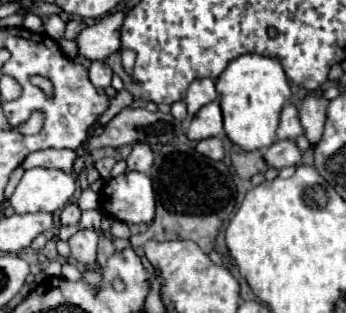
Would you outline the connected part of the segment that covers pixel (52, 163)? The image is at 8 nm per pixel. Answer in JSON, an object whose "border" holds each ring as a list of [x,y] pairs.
{"border":[[[47,148],[47,150],[39,150],[29,154],[23,160],[23,168],[53,168],[53,170],[63,170],[67,174],[73,174],[73,164],[77,160],[77,152],[75,150],[55,150],[55,148]]]}

